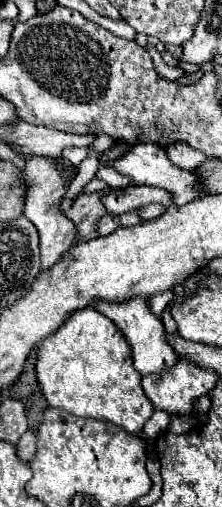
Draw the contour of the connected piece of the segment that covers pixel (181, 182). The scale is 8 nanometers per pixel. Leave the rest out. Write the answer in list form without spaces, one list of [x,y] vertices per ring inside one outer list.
[[[137,144],[129,150],[129,156],[123,156],[121,160],[117,160],[117,164],[111,164],[115,166],[117,170],[121,170],[123,174],[131,176],[135,184],[151,184],[151,186],[157,186],[157,188],[163,188],[167,190],[171,196],[173,196],[173,204],[175,206],[185,206],[197,198],[201,198],[201,194],[205,192],[203,188],[203,178],[199,172],[195,170],[183,170],[179,166],[175,166],[165,150],[157,144]]]

